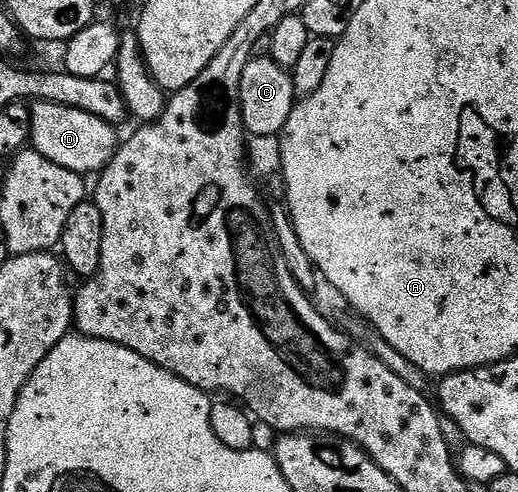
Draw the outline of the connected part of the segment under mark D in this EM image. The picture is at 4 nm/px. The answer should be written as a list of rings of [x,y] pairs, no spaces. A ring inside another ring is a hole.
[[[33,101],[29,110],[31,115],[31,145],[40,155],[46,156],[51,163],[57,163],[68,171],[82,175],[100,174],[117,153],[119,144],[118,130],[87,111],[67,107],[50,101]]]

